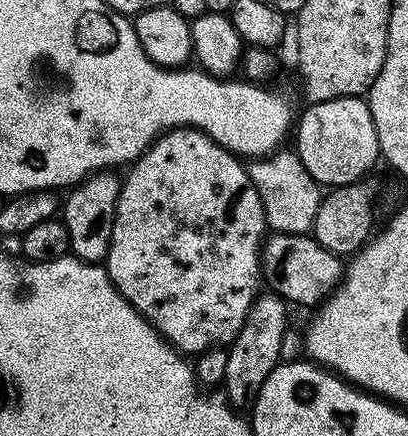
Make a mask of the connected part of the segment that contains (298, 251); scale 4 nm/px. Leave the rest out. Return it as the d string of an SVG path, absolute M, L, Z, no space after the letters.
M271 233L262 244L262 269L265 281L271 282L278 297L286 299L291 307L321 306L337 290L344 277L343 259L321 246L310 234Z

